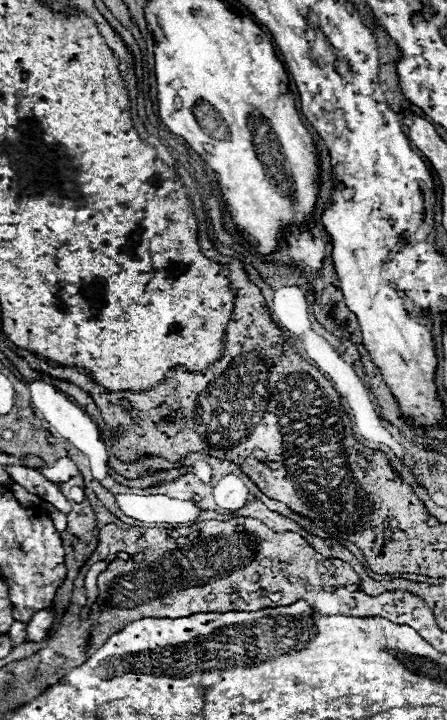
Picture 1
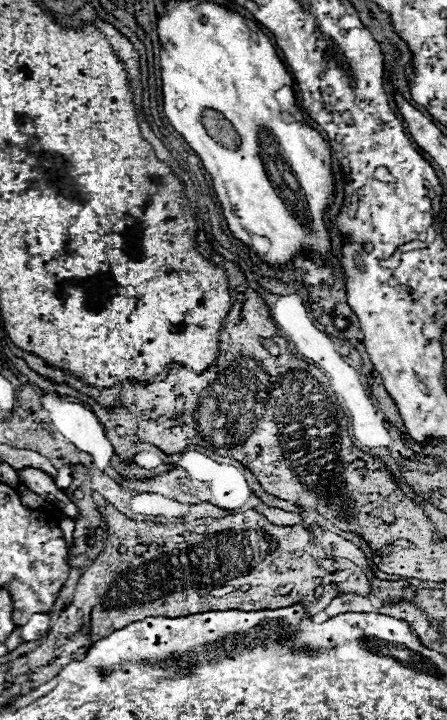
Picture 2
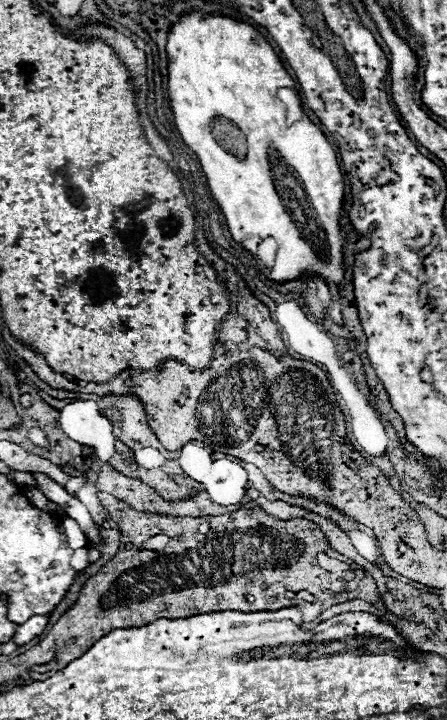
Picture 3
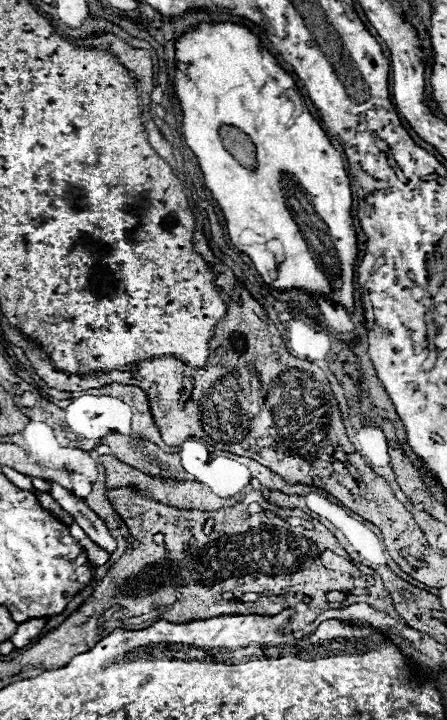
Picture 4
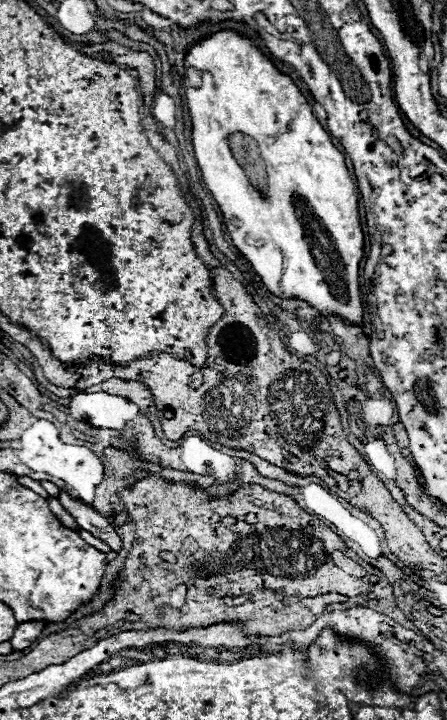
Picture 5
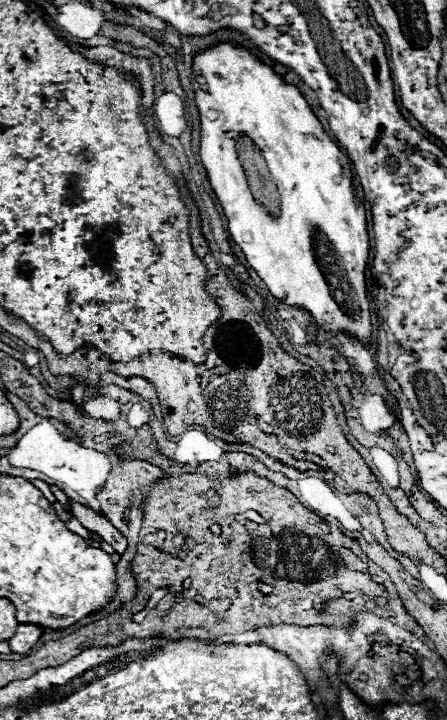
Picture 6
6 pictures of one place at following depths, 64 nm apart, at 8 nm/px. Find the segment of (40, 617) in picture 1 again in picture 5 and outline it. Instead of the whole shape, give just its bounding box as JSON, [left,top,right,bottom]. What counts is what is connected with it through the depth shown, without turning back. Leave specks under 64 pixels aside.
[10,622,44,650]

